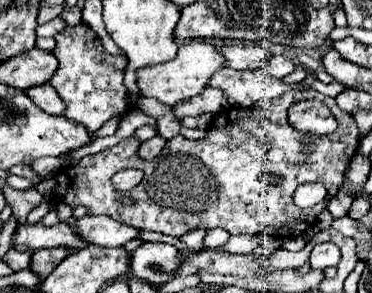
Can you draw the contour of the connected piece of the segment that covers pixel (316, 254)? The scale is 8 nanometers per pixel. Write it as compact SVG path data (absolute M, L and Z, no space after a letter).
M333 242L317 244L313 248L313 252L311 252L311 268L323 270L327 266L337 266L339 258L341 258L341 252L339 252L339 248Z

